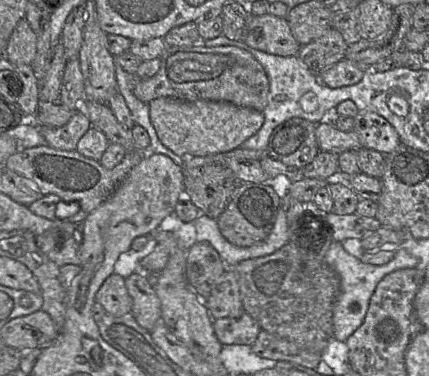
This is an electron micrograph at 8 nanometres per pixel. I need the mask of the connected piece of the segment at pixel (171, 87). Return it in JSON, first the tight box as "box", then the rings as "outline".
{"box":[134,40,268,112],"outline":[[[203,40],[192,46],[167,46],[160,56],[158,72],[147,79],[137,79],[134,95],[149,103],[159,97],[182,101],[224,101],[262,112],[268,104],[268,76],[253,55],[235,46],[205,47]]]}

